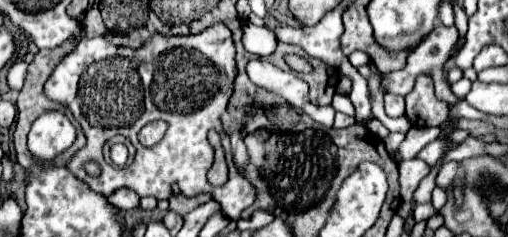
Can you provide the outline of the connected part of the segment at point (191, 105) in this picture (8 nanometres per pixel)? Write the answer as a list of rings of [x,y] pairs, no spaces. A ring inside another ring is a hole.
[[[214,25],[200,35],[154,35],[140,49],[114,47],[104,37],[80,41],[78,47],[54,69],[52,77],[44,85],[44,91],[50,95],[50,99],[66,105],[74,113],[88,139],[86,151],[78,151],[68,169],[100,195],[110,195],[120,187],[128,187],[140,195],[168,199],[172,183],[178,183],[184,195],[206,191],[212,193],[214,201],[222,205],[222,211],[228,219],[238,221],[240,213],[254,203],[256,189],[236,169],[230,139],[224,135],[224,131],[222,147],[226,151],[230,177],[222,187],[210,185],[206,177],[214,161],[208,133],[212,129],[220,133],[220,115],[228,105],[236,75],[234,45],[230,31],[226,29],[228,27],[224,25]],[[154,119],[164,119],[168,123],[168,131],[160,143],[148,149],[138,143],[138,131]],[[114,135],[124,135],[134,143],[138,151],[134,165],[112,167],[104,163],[102,145]],[[88,161],[100,167],[102,173],[98,177],[92,177],[84,171]]]

